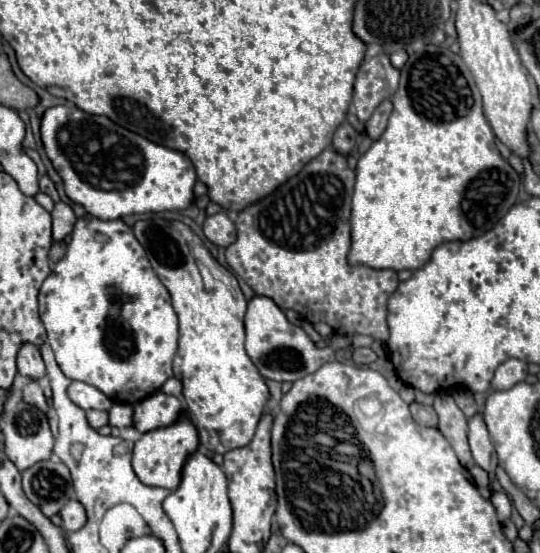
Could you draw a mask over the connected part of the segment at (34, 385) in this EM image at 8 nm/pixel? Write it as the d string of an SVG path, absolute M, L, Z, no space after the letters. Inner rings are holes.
M30 380L26 386L24 386L24 400L44 412L48 412L48 404L46 404L46 398L42 394L42 388L36 380Z

